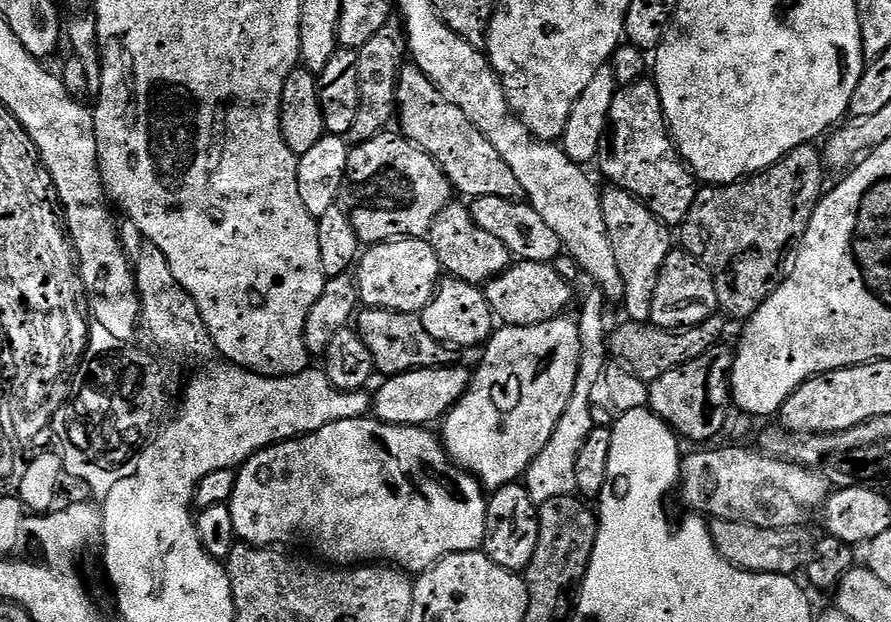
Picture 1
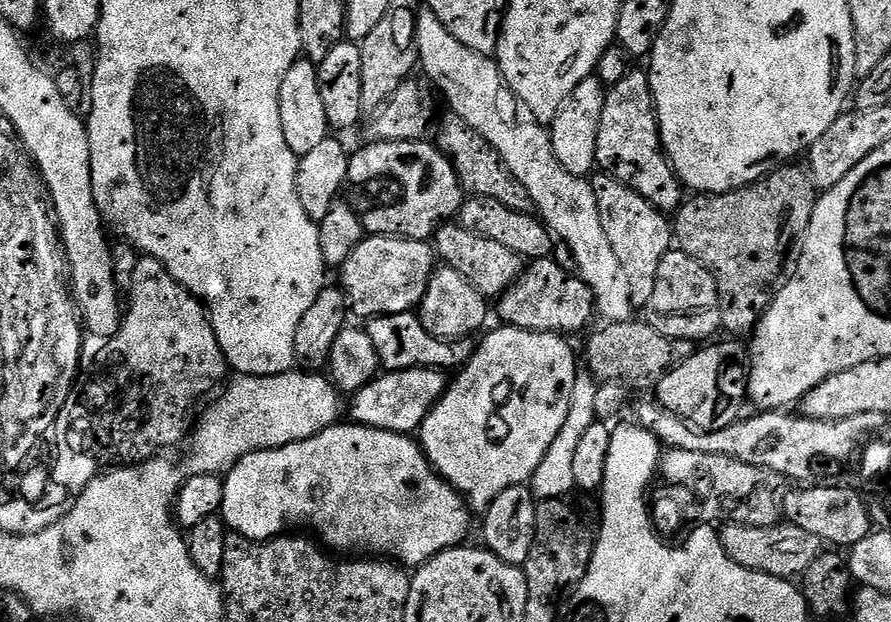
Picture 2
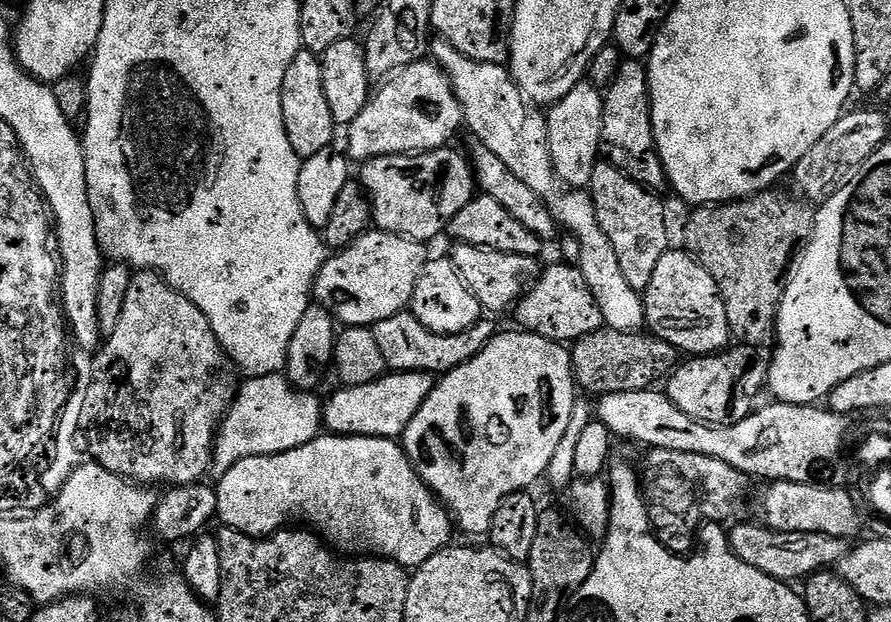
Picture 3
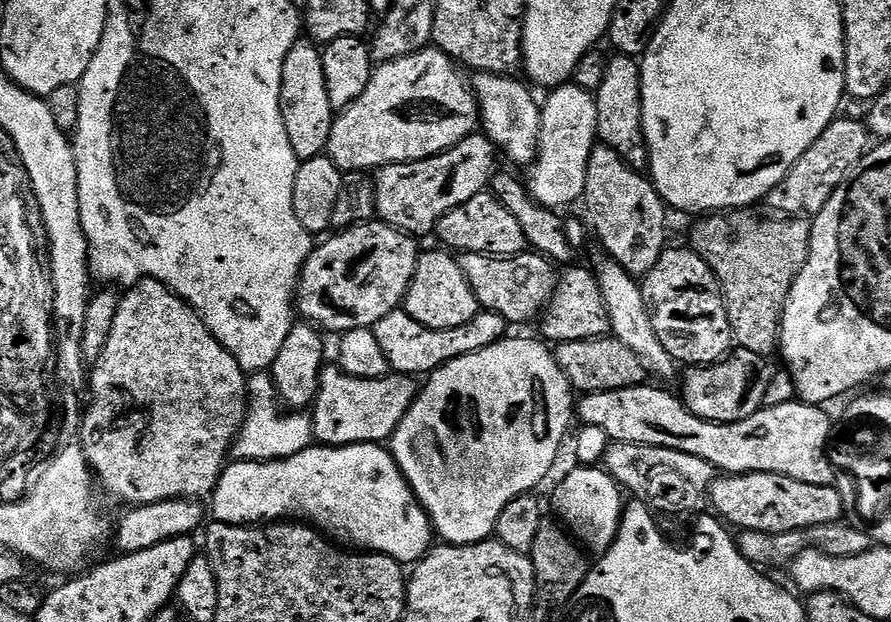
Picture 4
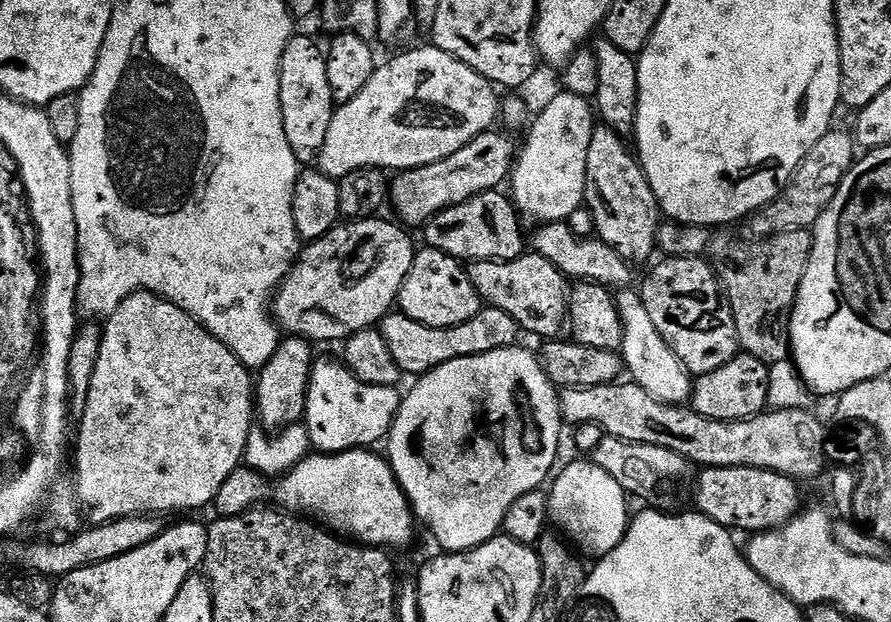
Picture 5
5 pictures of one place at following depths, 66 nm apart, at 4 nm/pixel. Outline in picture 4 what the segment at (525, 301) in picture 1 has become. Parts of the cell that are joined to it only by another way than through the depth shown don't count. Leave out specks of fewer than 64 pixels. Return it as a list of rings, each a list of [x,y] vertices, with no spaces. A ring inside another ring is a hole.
[[[565,267],[559,273],[554,294],[548,299],[548,305],[544,307],[538,320],[541,332],[539,335],[548,342],[556,340],[557,345],[579,340],[593,340],[599,336],[609,335],[610,332],[606,302],[602,302],[602,290],[600,283],[596,281],[595,271],[591,267],[576,267]]]

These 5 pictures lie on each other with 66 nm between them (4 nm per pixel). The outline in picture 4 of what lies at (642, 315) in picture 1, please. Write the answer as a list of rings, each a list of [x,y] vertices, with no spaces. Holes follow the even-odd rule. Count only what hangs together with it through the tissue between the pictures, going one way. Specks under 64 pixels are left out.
[[[597,146],[590,154],[590,162],[586,166],[583,204],[585,210],[588,211],[586,223],[589,229],[594,233],[595,239],[596,236],[600,239],[601,246],[608,251],[605,253],[614,262],[618,262],[622,270],[626,270],[633,278],[643,278],[650,270],[654,270],[654,262],[658,262],[658,258],[666,247],[664,231],[668,228],[669,213],[666,211],[663,198],[643,171],[631,168],[622,158],[618,158],[618,154],[614,154],[614,150]]]

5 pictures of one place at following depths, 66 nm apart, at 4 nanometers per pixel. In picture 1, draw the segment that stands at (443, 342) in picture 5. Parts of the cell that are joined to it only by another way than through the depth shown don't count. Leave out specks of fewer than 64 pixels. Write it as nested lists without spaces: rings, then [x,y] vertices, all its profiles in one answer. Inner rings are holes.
[[[364,308],[358,316],[358,331],[362,342],[366,342],[366,350],[370,350],[372,361],[376,363],[376,372],[384,378],[413,371],[415,368],[455,365],[458,360],[457,353],[451,347],[430,338],[419,315],[410,312],[391,312],[388,308]]]

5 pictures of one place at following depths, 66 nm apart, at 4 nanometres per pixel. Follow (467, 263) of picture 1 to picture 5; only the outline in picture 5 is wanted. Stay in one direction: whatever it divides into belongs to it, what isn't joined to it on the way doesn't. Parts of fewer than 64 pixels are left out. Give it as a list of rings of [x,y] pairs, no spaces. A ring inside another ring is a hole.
[[[525,254],[513,260],[477,260],[469,263],[467,270],[481,301],[487,307],[506,310],[525,333],[548,336],[544,338],[565,335],[570,320],[570,284],[546,258]]]

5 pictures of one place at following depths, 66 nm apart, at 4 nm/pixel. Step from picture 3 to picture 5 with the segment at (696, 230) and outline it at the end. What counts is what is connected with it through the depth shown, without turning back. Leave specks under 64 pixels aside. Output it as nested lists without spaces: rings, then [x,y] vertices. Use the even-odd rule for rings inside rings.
[[[794,230],[786,234],[771,236],[769,240],[747,243],[738,245],[721,262],[720,268],[718,264],[718,279],[736,323],[736,333],[740,339],[741,349],[747,355],[758,358],[762,363],[771,366],[789,359],[790,356],[788,322],[792,318],[792,308],[796,304],[796,295],[802,278],[806,274],[806,266],[812,253],[812,232]]]

